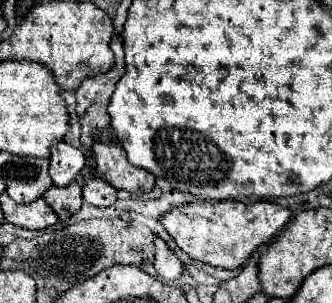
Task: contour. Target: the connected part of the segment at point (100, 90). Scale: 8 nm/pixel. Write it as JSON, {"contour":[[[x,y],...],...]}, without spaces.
{"contour":[[[115,32],[111,38],[111,50],[115,54],[115,66],[109,72],[97,74],[87,78],[77,90],[77,114],[81,118],[81,142],[83,148],[91,146],[99,132],[105,132],[109,126],[109,98],[115,90],[115,84],[125,74],[125,60],[123,60],[123,36]]]}

